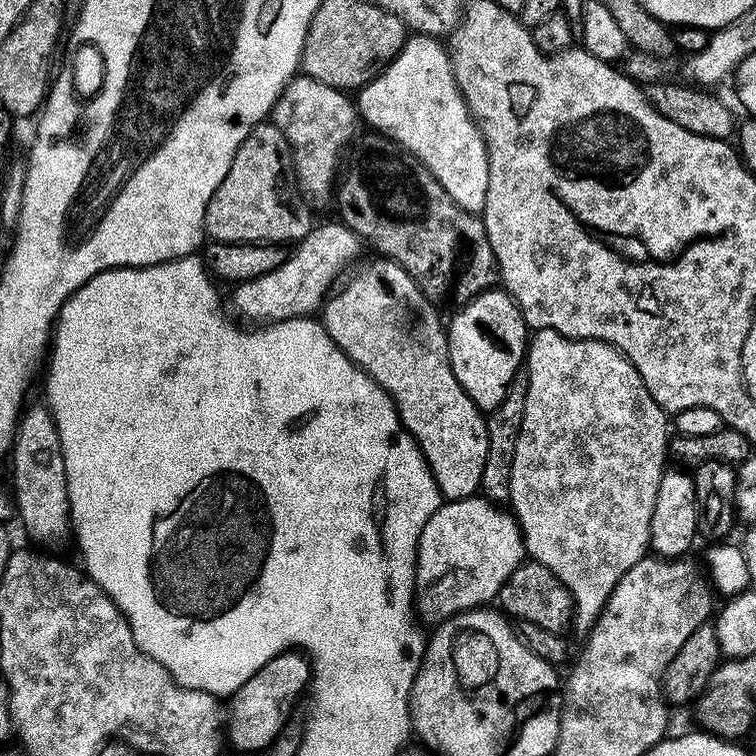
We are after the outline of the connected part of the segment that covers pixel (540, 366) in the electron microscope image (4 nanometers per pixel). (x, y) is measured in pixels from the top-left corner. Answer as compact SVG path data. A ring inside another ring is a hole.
M541 328L531 333L526 349L526 414L522 414L522 430L518 434L518 450L514 450L514 470L510 474L510 511L516 517L520 532L524 535L524 551L535 563L546 566L570 590L572 595L571 627L581 634L591 632L596 619L602 614L614 586L634 566L634 562L644 559L650 545L650 514L654 514L654 498L658 498L658 482L666 471L666 449L670 444L670 420L660 409L658 402L650 398L646 382L638 370L622 353L597 340L571 340L560 336L554 330Z

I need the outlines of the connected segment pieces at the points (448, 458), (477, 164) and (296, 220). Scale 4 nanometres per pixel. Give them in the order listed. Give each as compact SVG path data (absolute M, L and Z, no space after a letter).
M375 258L369 264L364 264L356 272L356 277L345 286L341 292L333 291L331 295L325 299L322 305L322 323L328 332L328 337L333 340L339 348L346 353L365 374L370 378L374 378L374 382L378 382L378 386L382 386L382 390L386 390L386 394L394 402L397 414L400 415L400 422L403 431L409 432L416 439L416 444L422 450L422 454L426 458L426 462L432 471L434 482L438 486L441 497L445 501L464 500L468 496L475 496L481 491L480 479L482 478L482 466L486 466L486 416L480 411L478 406L474 406L474 402L466 394L466 390L462 390L462 386L458 382L458 378L454 378L454 370L450 366L450 358L448 357L448 333L446 331L445 321L440 321L437 305L431 300L427 300L424 291L420 289L414 282L414 278L410 278L410 274L402 266L398 266L392 260L383 258Z
M409 35L400 53L384 67L384 71L359 89L358 111L363 123L372 127L369 129L387 136L389 140L417 156L428 167L430 174L438 178L446 194L450 194L450 198L454 198L458 206L473 214L483 213L488 185L488 151L454 78L452 57L437 37Z
M265 122L258 125L244 139L242 146L238 146L238 150L234 154L234 162L230 162L230 170L226 170L226 178L222 178L218 190L214 190L214 194L206 206L204 230L209 241L222 244L288 246L306 238L308 231L314 227L311 210L313 211L309 201L301 192L300 185L296 183L296 172L292 168L292 151L286 142L286 134L282 134L282 130L278 130L275 122Z

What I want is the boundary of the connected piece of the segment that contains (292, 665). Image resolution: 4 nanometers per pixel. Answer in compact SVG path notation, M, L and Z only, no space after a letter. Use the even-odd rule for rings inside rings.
M289 650L270 658L262 670L250 678L240 689L233 692L230 697L230 711L226 716L226 728L230 733L230 744L236 748L241 748L244 752L256 752L259 748L267 749L274 742L274 738L282 730L282 726L287 721L293 719L296 703L300 700L300 695L305 695L312 678L312 666L308 663L308 657L299 650Z

